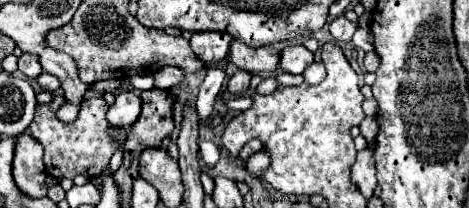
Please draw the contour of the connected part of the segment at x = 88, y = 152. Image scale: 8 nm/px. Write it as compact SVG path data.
M55 94L49 104L37 104L35 120L31 122L31 128L27 128L27 132L43 146L43 150L45 150L43 160L45 160L45 168L47 168L49 176L53 176L57 180L75 178L77 174L95 178L109 166L113 152L119 148L117 140L113 136L109 136L109 128L113 128L105 118L109 104L101 96L85 98L85 100L81 100L79 116L67 124L57 118L57 110L65 102L67 102L65 96Z

